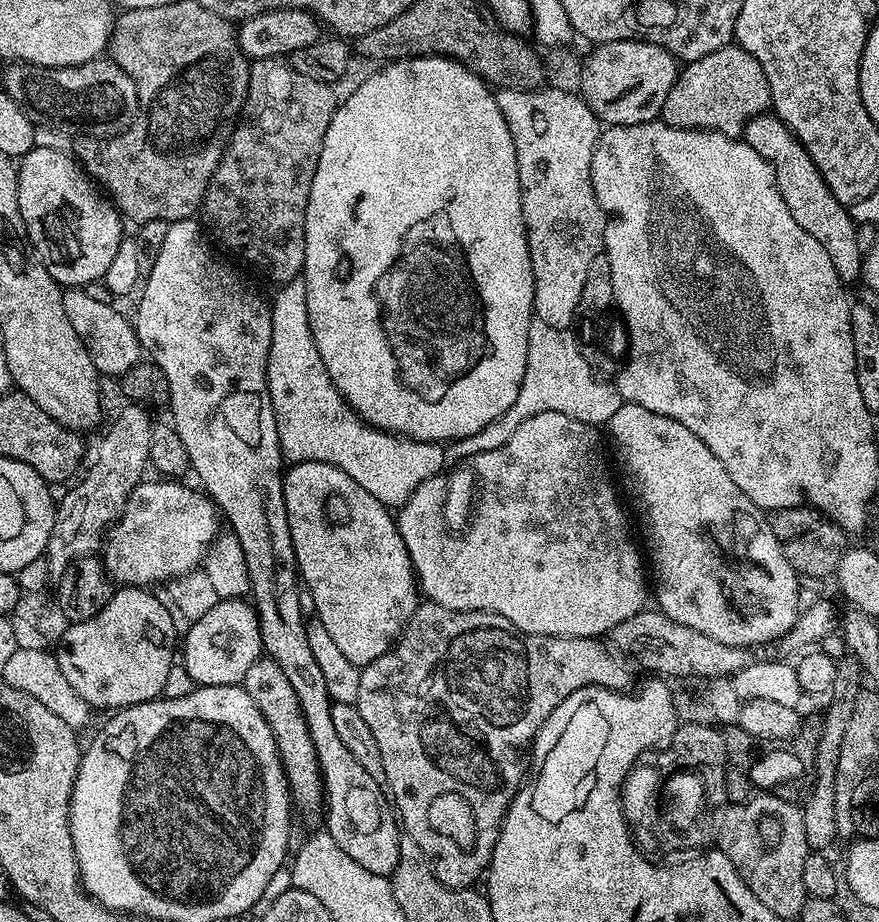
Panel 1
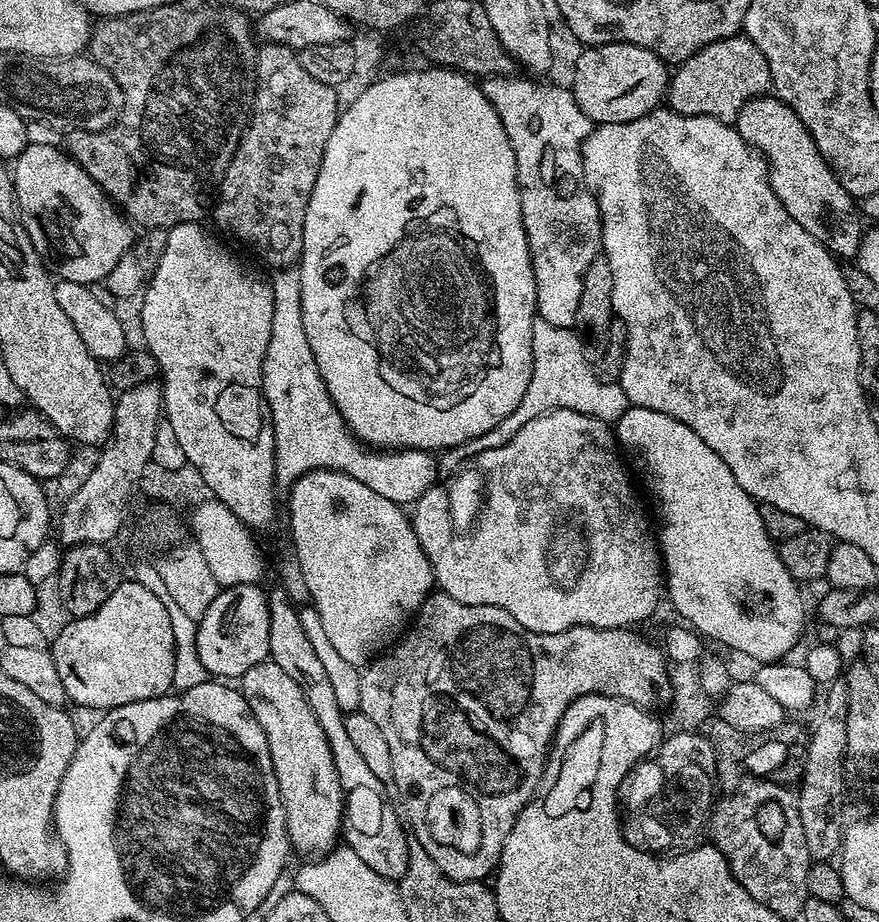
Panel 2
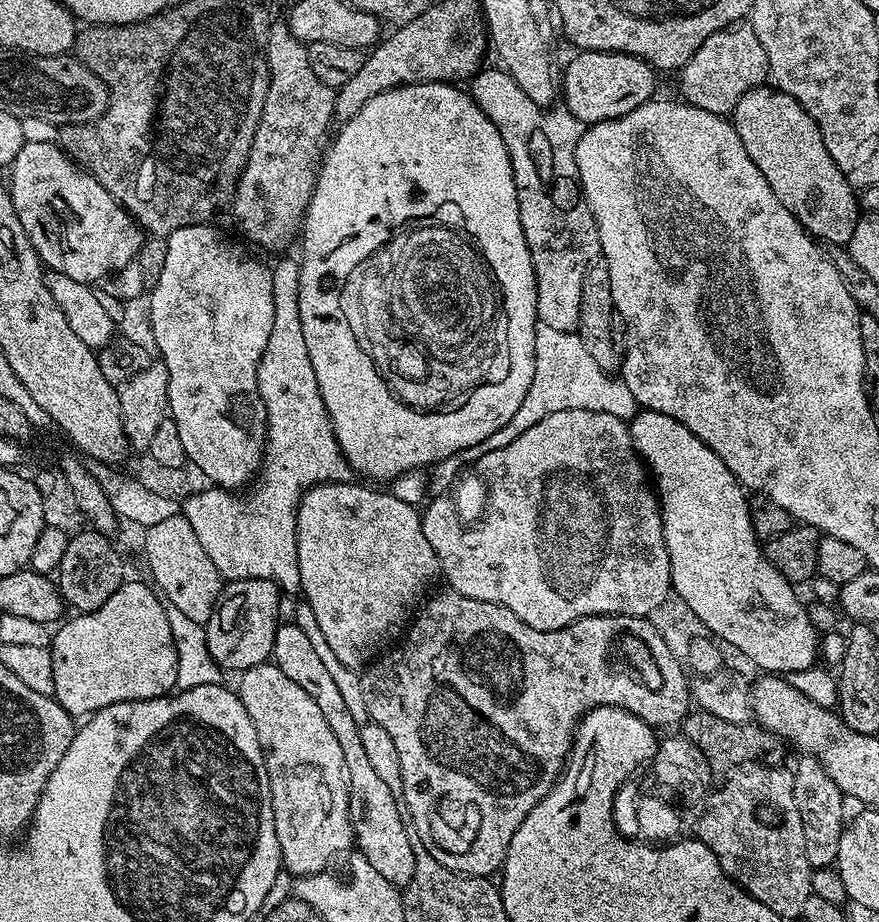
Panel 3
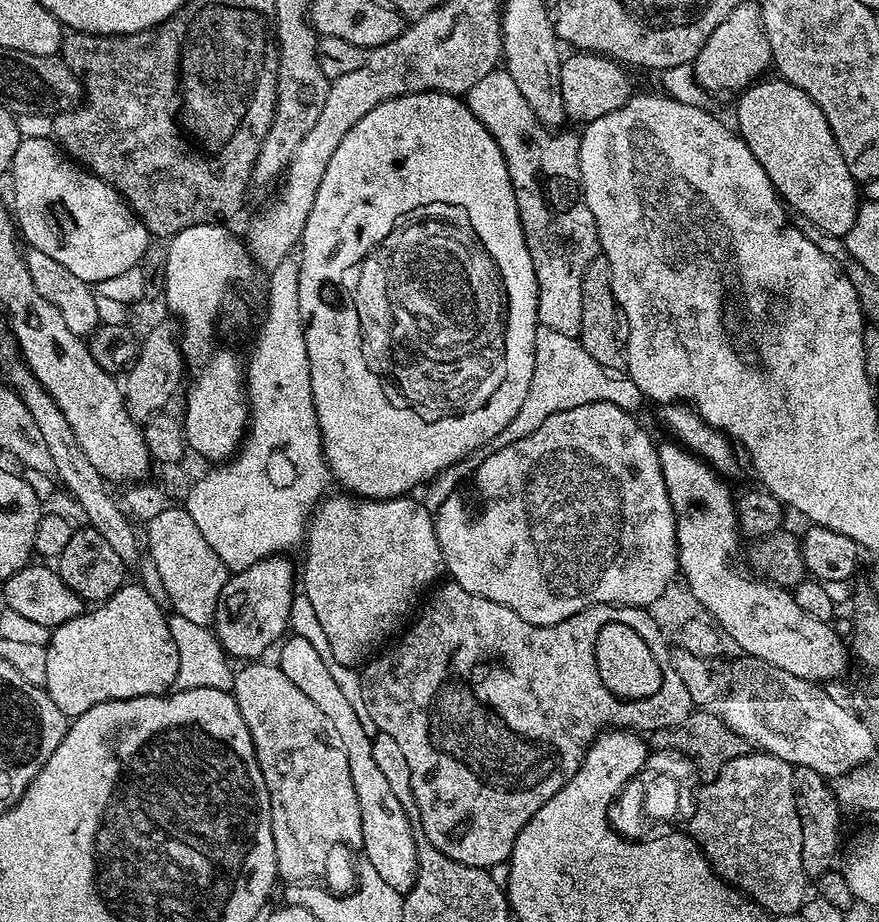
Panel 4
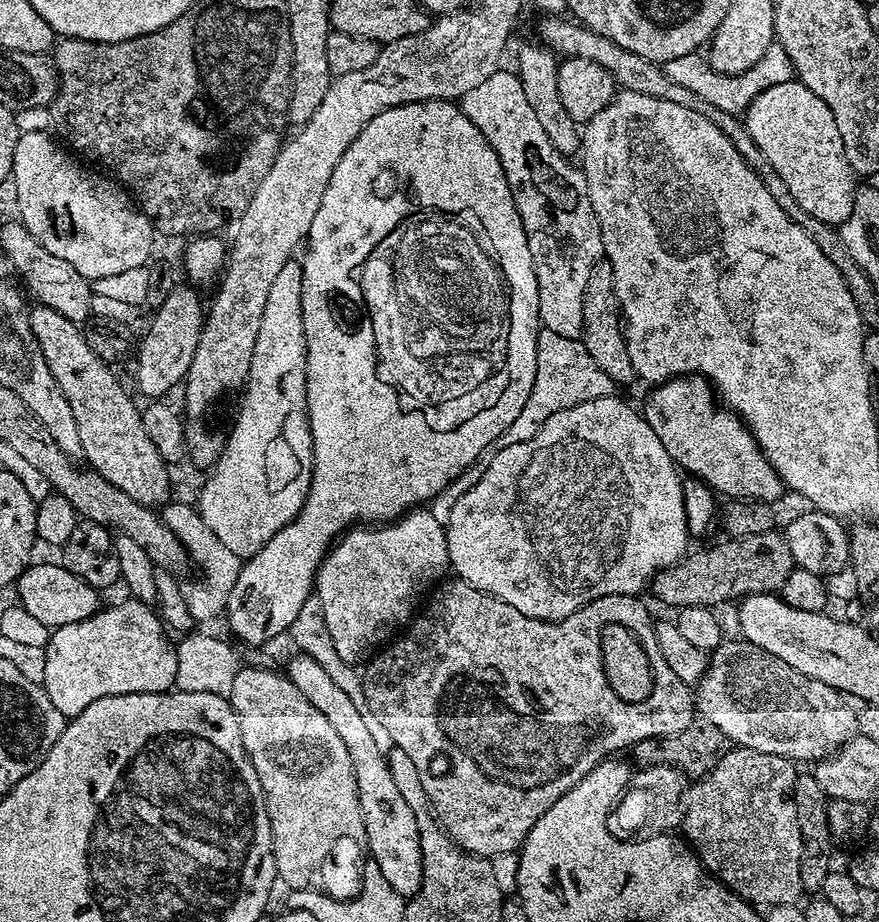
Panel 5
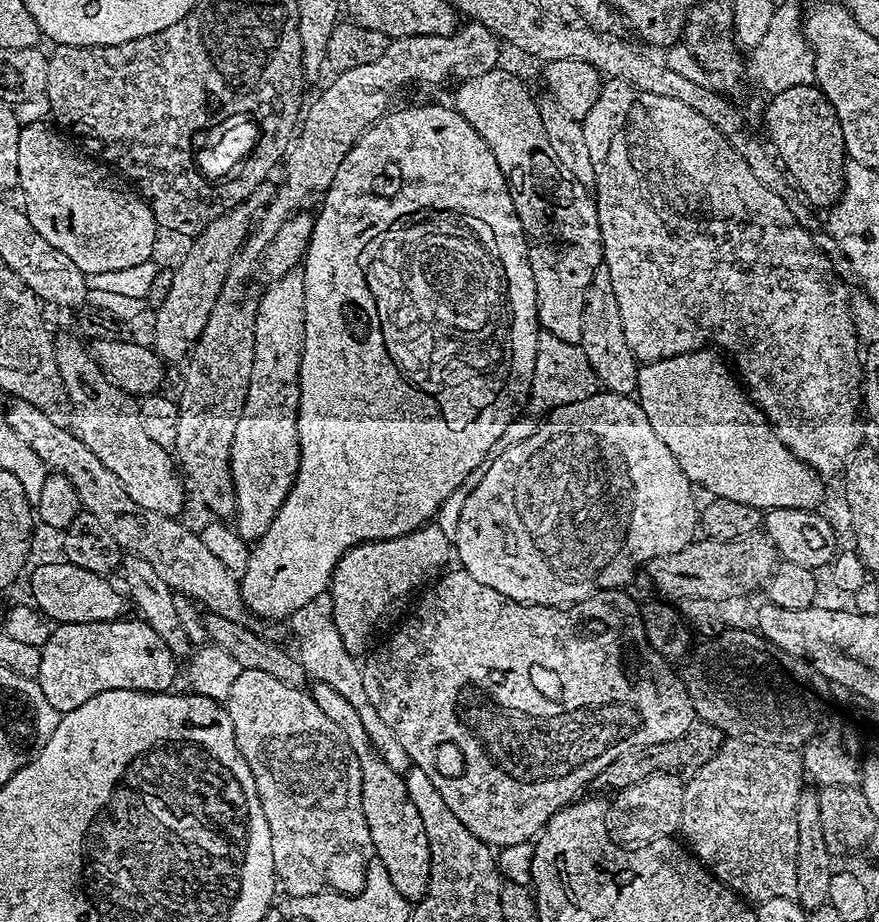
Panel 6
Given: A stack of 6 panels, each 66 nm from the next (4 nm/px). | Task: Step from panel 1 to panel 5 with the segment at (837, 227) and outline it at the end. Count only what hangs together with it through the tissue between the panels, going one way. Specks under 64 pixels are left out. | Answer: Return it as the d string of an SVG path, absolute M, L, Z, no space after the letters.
M790 79L758 94L745 112L744 121L747 132L753 138L755 145L762 150L763 156L786 183L798 204L819 221L833 226L843 224L850 216L850 211L853 210L853 199L858 191L858 180L850 166L849 159L846 158L842 134L839 133L838 122L835 121L830 106L805 84Z

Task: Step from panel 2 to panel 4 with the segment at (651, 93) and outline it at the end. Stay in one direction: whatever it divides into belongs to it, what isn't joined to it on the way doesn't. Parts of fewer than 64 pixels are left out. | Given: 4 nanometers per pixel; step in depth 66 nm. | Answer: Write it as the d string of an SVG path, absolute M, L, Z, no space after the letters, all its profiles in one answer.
M577 51L576 56L565 55L560 61L562 70L562 102L566 102L568 120L580 120L581 125L591 120L602 118L602 114L610 114L618 110L634 95L632 80L628 77L629 69L610 56L601 56L595 52Z

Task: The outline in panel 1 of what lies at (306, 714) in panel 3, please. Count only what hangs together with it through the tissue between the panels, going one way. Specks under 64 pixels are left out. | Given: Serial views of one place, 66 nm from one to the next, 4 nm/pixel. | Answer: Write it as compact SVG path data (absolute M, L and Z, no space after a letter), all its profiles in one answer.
M261 658L246 670L246 678L242 687L250 698L254 698L254 706L262 710L262 718L270 726L274 734L276 749L284 767L284 776L288 779L290 800L308 816L321 815L326 804L324 795L324 779L320 773L318 754L314 750L314 742L310 738L310 730L306 726L306 718L302 714L302 706L298 706L298 694L294 694L294 686L290 686L286 674L273 660Z

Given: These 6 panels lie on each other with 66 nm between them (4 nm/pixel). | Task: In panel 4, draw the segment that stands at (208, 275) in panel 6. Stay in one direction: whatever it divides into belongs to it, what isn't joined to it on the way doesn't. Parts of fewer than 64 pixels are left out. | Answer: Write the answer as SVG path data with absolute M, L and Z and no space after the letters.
M163 322L153 327L145 340L143 337L140 353L136 355L132 367L127 369L126 375L123 377L125 380L122 380L124 405L128 407L128 412L133 420L137 422L146 421L157 412L165 411L169 407L168 403L171 402L172 395L176 391L178 391L177 393L181 391L182 381L185 379L186 361L183 354L180 353L178 332L173 325L171 328L169 324Z

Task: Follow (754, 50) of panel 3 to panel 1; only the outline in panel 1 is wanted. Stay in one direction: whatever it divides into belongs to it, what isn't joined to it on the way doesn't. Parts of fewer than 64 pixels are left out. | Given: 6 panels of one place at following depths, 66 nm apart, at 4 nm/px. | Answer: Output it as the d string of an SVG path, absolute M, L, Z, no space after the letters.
M733 42L714 50L714 54L706 54L706 58L687 61L679 69L660 116L670 126L701 128L736 138L753 117L767 113L771 107L770 82L766 82L758 58Z

